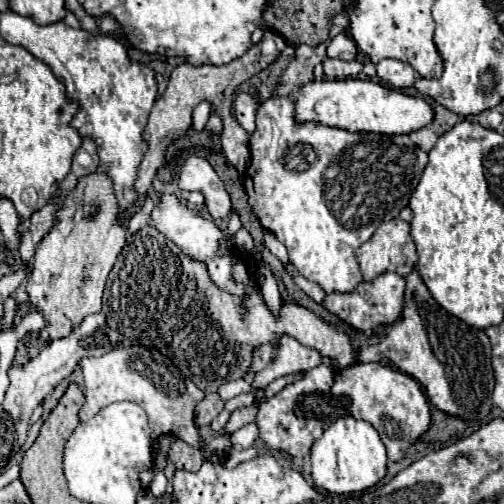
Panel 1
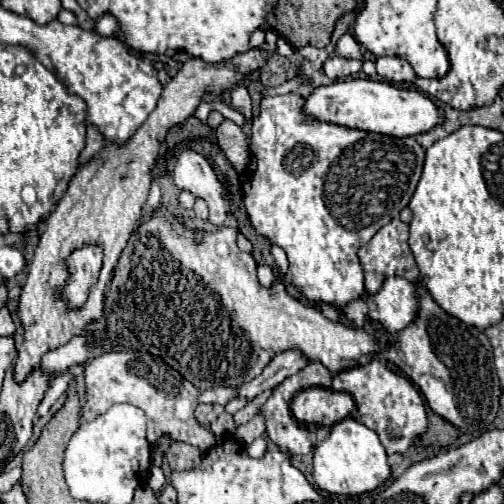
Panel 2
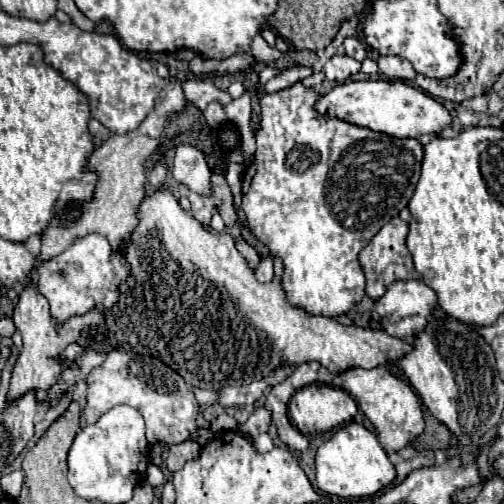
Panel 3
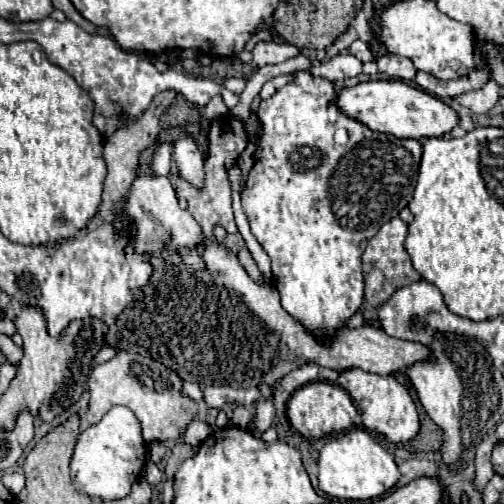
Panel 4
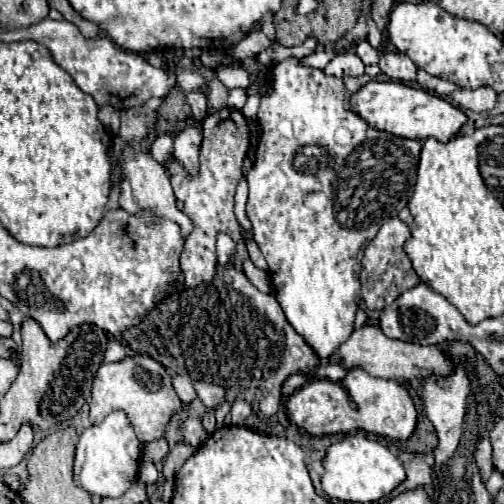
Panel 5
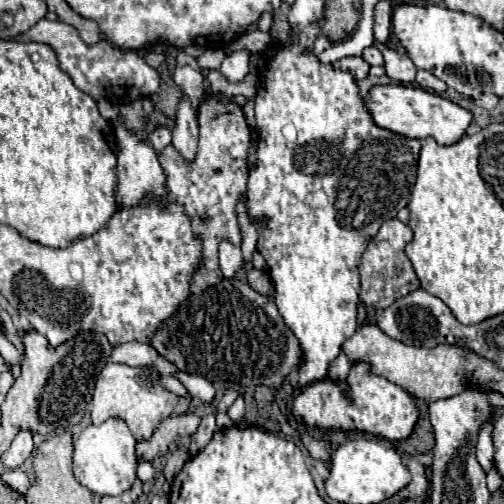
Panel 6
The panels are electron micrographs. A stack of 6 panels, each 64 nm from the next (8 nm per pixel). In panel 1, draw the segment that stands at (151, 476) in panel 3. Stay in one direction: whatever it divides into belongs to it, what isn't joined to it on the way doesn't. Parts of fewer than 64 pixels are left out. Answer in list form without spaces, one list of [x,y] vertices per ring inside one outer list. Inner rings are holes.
[[[156,472],[156,476],[154,476],[154,482],[152,482],[152,486],[150,486],[150,492],[160,500],[164,494],[166,494],[166,476],[164,476],[164,472]]]

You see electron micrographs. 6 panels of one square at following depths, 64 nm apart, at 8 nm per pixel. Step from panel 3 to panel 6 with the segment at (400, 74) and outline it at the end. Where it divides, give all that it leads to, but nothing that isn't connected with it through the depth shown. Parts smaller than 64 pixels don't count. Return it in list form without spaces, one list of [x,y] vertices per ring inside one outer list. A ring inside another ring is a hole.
[[[374,42],[373,46],[382,52],[384,70],[386,70],[386,74],[392,80],[396,80],[400,84],[412,84],[414,82],[414,78],[416,78],[416,66],[408,58],[408,54],[402,54],[398,50],[392,50],[392,48],[377,42]]]

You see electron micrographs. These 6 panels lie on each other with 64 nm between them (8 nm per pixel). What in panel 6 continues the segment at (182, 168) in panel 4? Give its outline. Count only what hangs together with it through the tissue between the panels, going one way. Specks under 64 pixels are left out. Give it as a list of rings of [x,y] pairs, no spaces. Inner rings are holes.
[[[184,96],[180,100],[178,112],[176,112],[176,126],[172,130],[172,146],[178,150],[178,154],[192,162],[196,158],[198,148],[198,120],[190,106],[190,100]]]

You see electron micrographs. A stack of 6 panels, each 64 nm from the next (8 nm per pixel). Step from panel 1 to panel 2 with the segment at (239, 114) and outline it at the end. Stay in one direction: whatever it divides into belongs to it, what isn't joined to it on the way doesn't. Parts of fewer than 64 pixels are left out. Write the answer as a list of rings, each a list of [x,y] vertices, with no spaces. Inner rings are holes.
[[[244,86],[232,88],[232,108],[236,108],[244,116],[246,126],[250,126],[250,122],[252,122],[252,100],[250,100],[250,94]]]

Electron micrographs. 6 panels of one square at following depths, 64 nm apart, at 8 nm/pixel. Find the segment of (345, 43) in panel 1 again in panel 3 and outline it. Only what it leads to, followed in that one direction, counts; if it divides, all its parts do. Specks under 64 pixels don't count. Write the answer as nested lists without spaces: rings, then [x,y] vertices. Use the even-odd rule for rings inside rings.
[[[350,36],[350,38],[344,38],[342,46],[344,46],[344,52],[346,52],[346,56],[350,56],[350,58],[356,58],[358,62],[362,62],[362,60],[366,58],[364,44],[362,44],[358,38],[354,38],[354,36]]]

